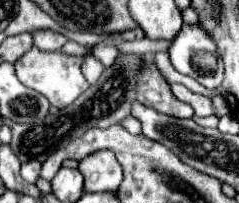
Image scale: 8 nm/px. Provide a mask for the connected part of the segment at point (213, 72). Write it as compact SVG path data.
M185 24L173 40L169 56L177 72L189 74L205 88L217 88L223 82L223 60L217 52L217 44L201 24Z

